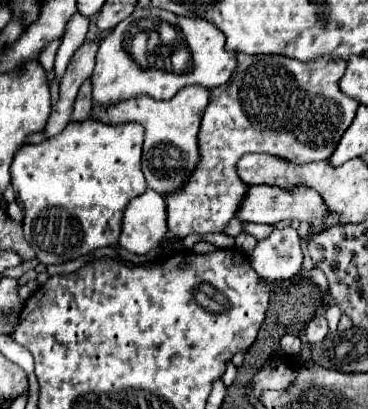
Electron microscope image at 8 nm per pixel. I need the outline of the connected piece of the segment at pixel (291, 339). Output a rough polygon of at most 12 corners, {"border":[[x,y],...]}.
{"border":[[287,333],[279,341],[285,354],[299,354],[302,346],[296,334]]}

